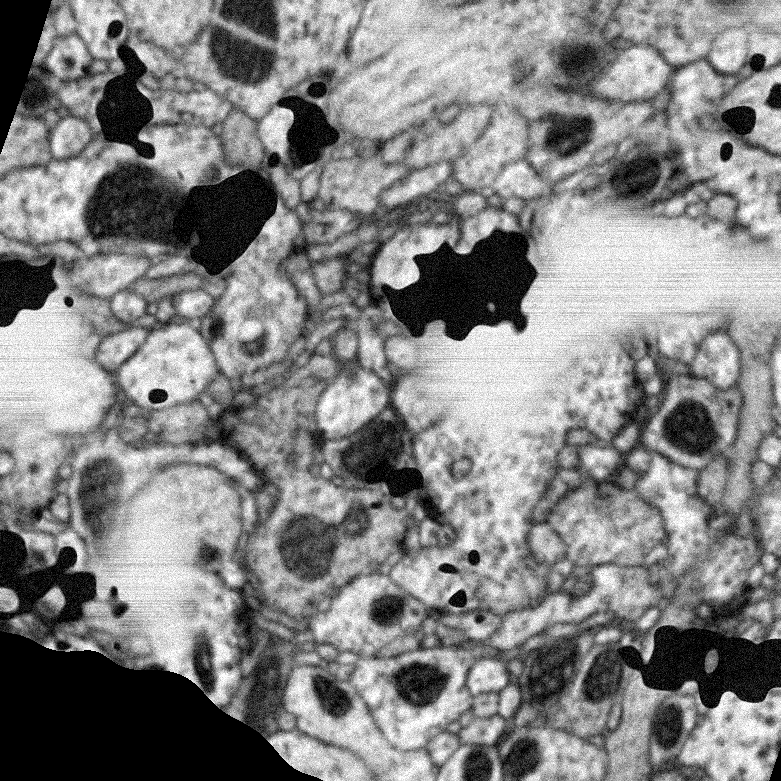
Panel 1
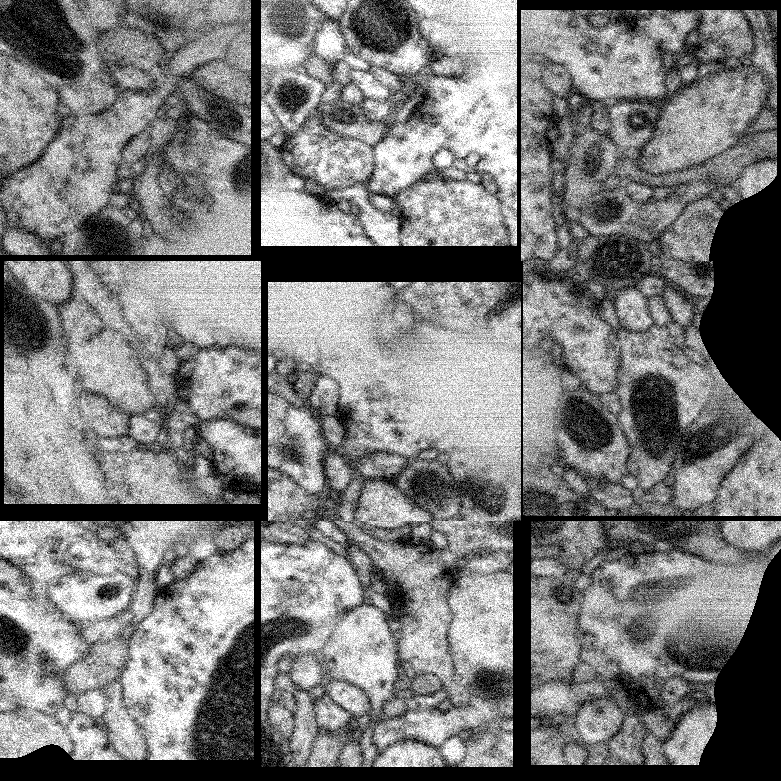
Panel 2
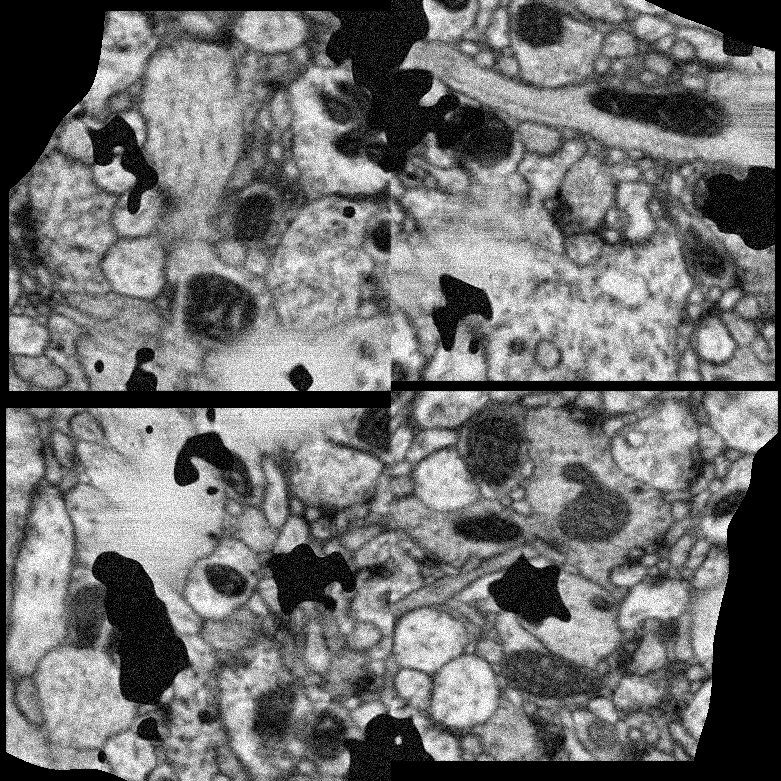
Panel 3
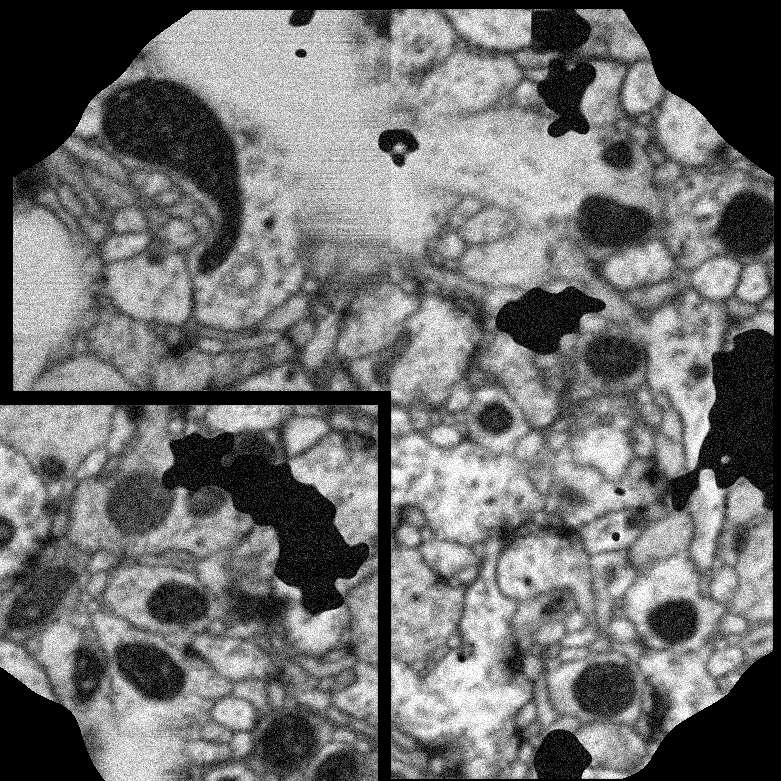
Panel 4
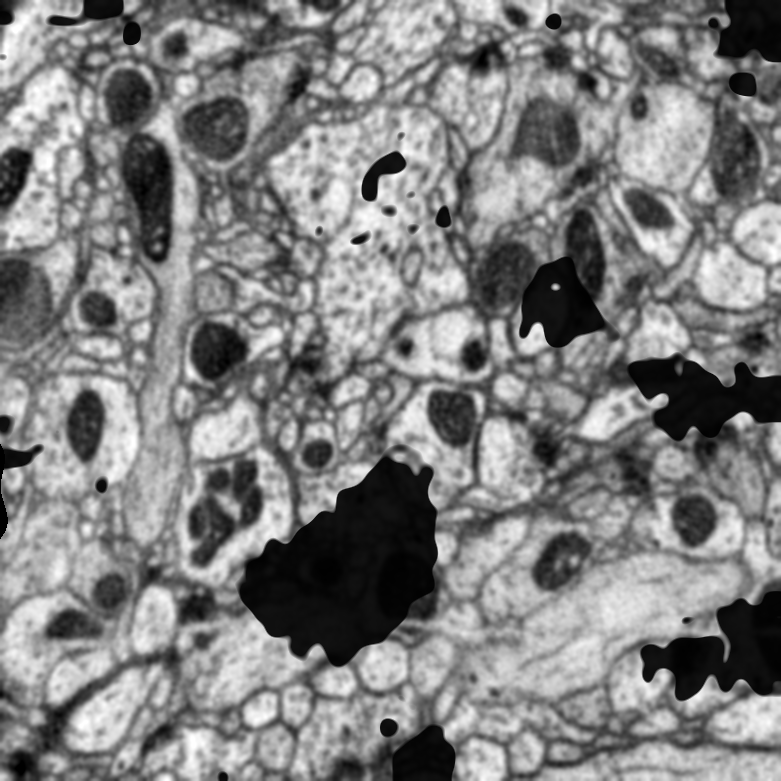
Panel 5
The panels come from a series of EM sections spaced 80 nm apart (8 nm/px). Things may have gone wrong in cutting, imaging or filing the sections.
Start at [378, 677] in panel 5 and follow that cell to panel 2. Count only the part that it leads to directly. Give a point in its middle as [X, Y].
[46, 276]

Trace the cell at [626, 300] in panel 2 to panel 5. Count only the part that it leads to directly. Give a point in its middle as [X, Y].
[362, 83]

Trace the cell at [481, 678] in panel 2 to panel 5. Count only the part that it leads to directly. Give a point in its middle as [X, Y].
[664, 132]

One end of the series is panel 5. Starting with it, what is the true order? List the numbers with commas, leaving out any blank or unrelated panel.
5, 3, 1, 4, 2

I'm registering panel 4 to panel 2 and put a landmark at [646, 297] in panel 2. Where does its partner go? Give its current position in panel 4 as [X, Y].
[236, 734]

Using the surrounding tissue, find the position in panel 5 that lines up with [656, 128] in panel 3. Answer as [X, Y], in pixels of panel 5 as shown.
[170, 198]

